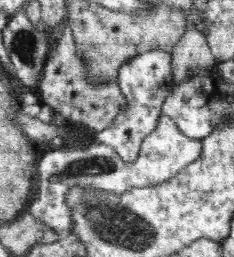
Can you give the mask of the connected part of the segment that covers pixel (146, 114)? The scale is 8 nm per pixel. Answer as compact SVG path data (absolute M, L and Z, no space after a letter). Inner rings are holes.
M155 51L131 56L118 69L117 86L126 99L124 110L103 131L94 133L96 142L111 146L121 160L131 163L137 159L140 147L147 135L157 127L161 105L172 90L171 54Z

